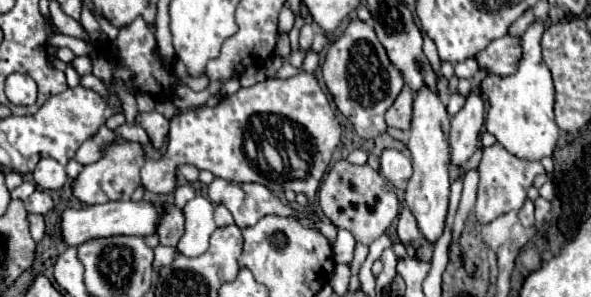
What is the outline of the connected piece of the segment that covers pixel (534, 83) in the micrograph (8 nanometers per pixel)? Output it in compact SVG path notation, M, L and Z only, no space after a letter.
M535 21L525 31L521 45L523 45L523 59L517 67L517 73L511 77L485 77L483 79L483 95L489 101L485 129L497 137L497 141L515 157L527 161L541 161L543 157L551 157L553 149L559 139L559 127L553 117L553 103L555 103L555 89L551 81L551 73L541 57L541 35L545 27L543 23Z

